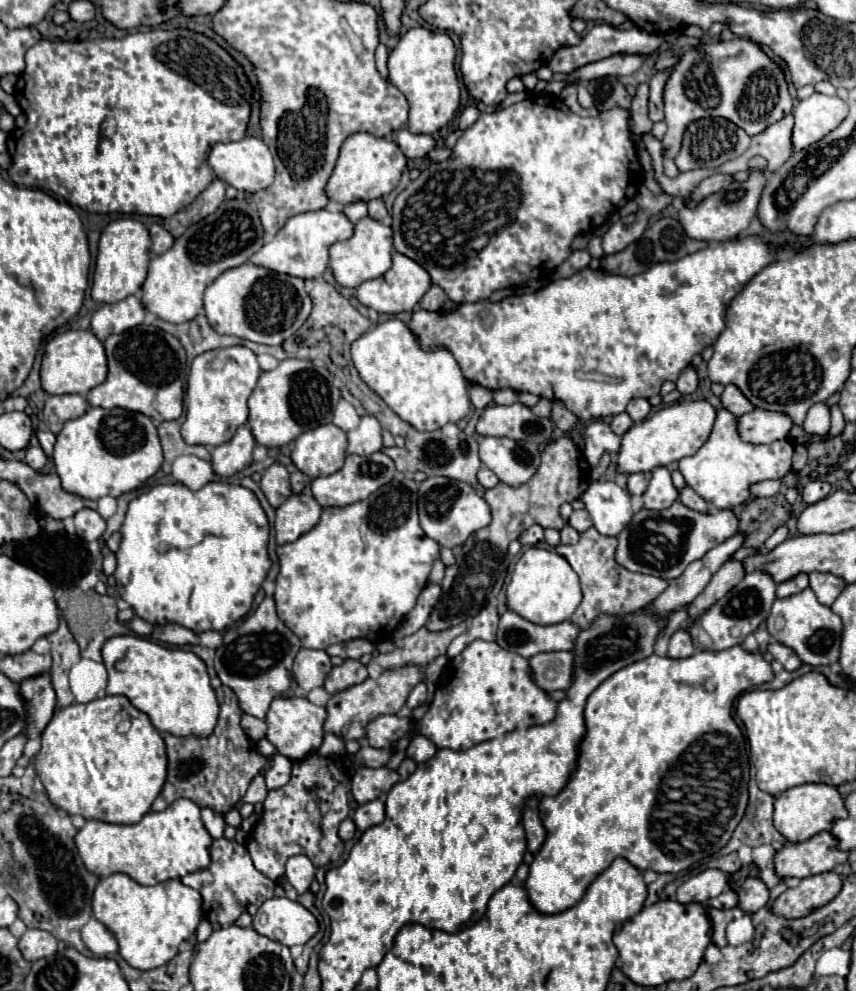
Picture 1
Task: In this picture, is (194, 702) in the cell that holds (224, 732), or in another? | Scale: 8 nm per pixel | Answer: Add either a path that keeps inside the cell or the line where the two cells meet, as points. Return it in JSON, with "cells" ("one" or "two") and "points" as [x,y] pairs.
{"cells":"two","points":[[162,734],[168,733],[174,734],[174,736],[209,736],[214,731],[219,716],[219,704],[217,701],[214,686]]}

